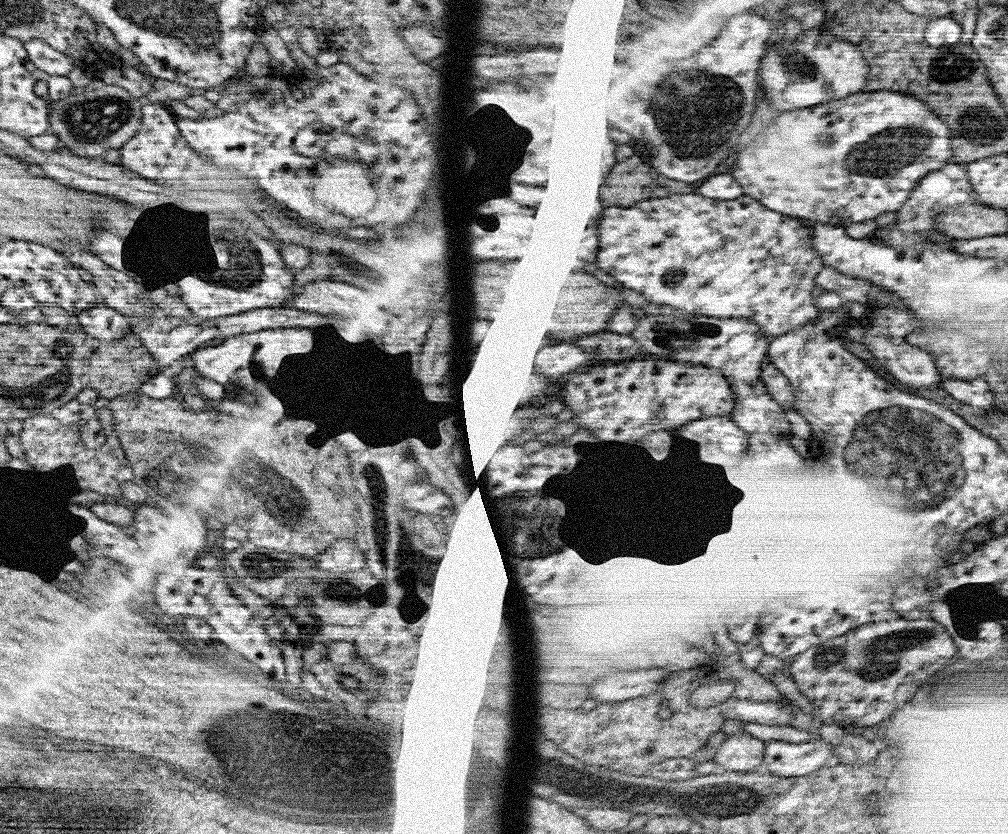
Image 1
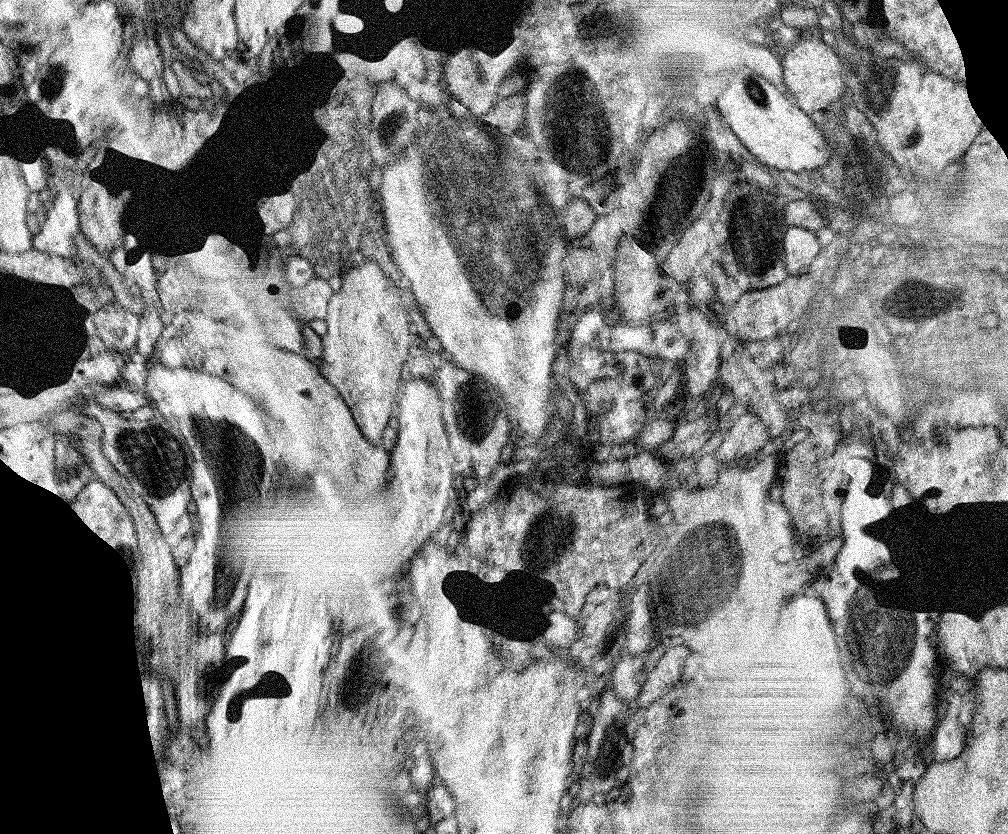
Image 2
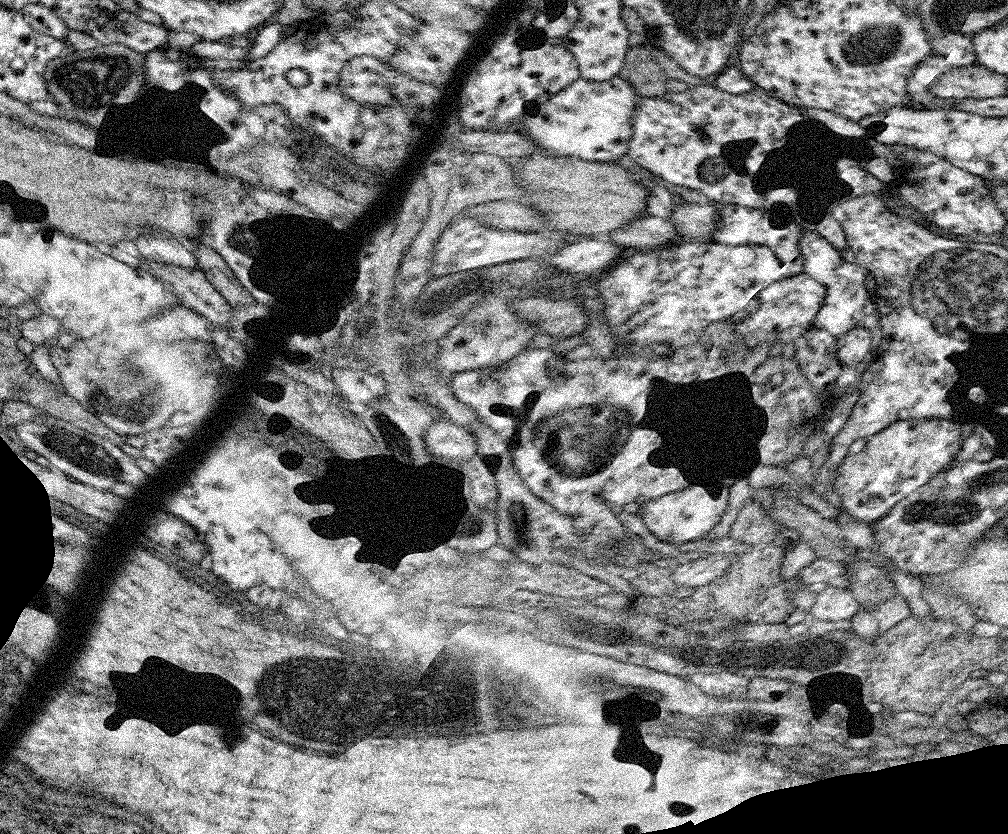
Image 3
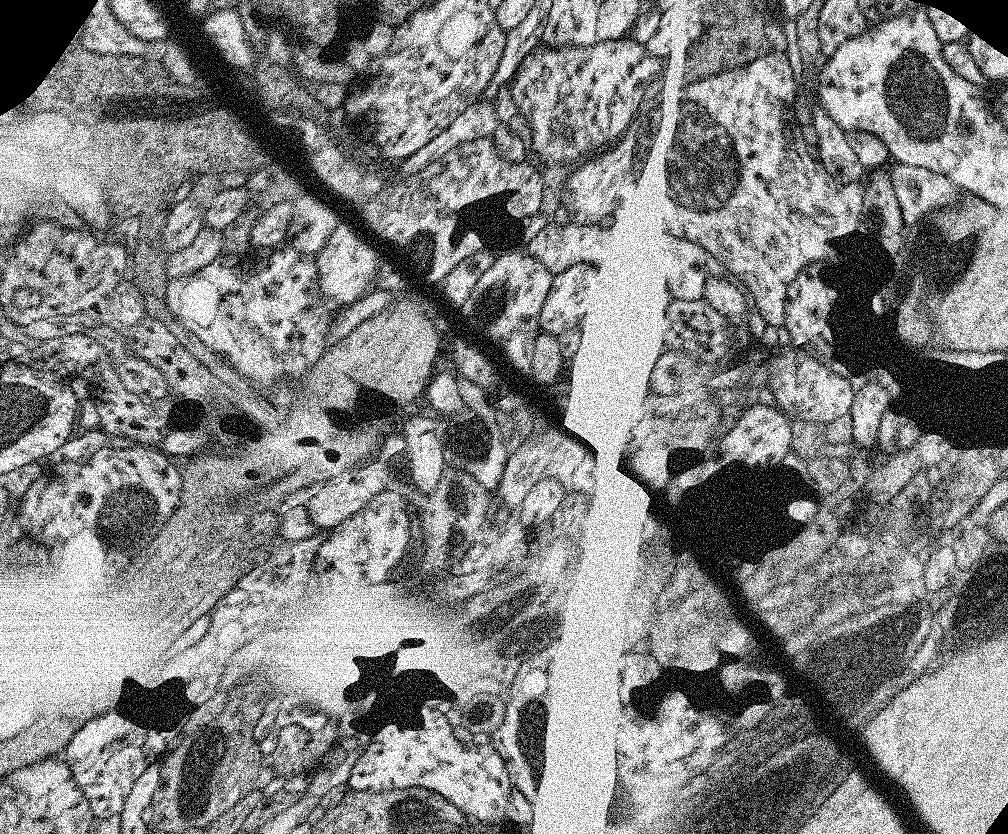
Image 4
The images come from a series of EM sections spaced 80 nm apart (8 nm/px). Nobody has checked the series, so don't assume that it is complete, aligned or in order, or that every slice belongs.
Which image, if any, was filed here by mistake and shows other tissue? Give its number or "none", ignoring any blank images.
2

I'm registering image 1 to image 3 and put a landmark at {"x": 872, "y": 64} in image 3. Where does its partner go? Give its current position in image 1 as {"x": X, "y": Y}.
{"x": 876, "y": 172}

